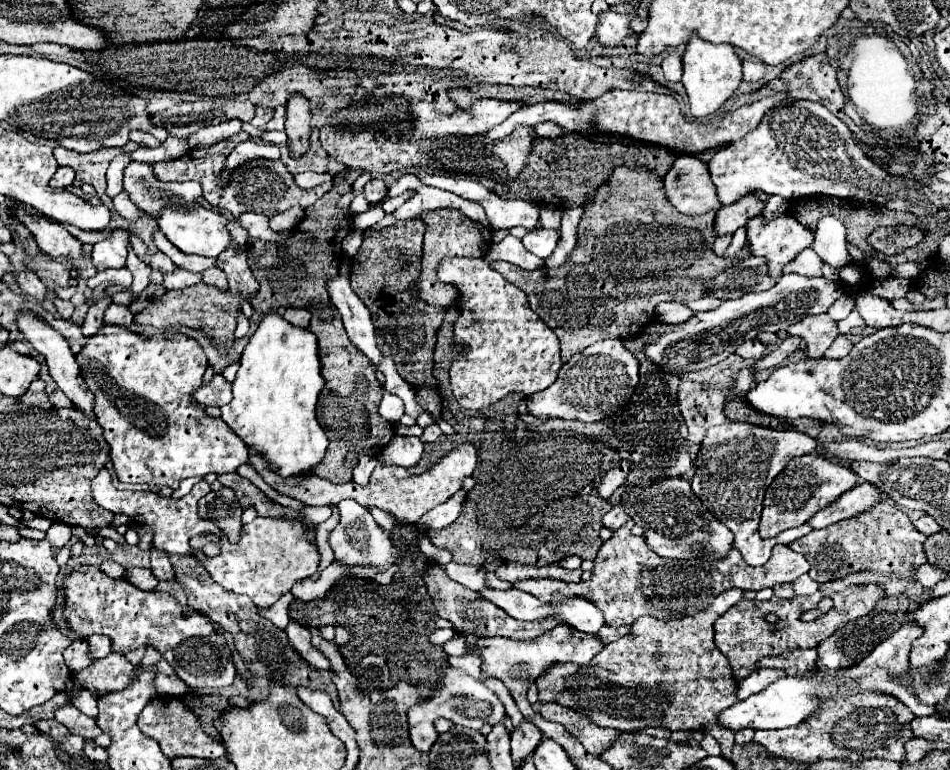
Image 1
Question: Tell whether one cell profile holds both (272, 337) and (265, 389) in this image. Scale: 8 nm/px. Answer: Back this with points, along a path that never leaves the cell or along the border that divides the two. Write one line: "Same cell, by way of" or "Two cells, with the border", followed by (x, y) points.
Same cell, by way of (269, 363)

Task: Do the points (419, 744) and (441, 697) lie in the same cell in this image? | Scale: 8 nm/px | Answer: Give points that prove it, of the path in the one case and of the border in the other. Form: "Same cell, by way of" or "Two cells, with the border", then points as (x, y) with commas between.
Same cell, by way of (416, 740)

